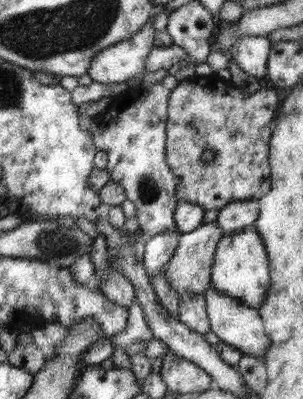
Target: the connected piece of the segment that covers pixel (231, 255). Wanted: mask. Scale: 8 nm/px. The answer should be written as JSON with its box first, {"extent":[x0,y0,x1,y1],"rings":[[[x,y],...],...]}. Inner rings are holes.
{"extent":[210,226,271,310],"rings":[[[254,226],[241,231],[225,233],[217,242],[210,283],[224,295],[233,296],[255,310],[264,303],[271,286],[271,264],[261,235]]]}

